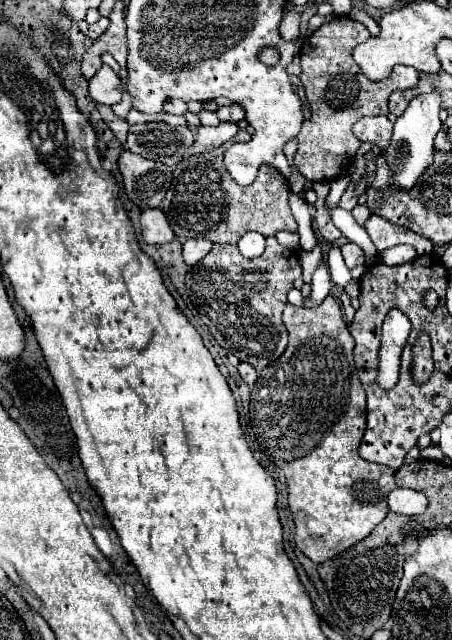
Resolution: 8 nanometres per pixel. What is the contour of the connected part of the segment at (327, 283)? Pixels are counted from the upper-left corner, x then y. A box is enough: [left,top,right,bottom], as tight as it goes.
[303,263,331,307]

